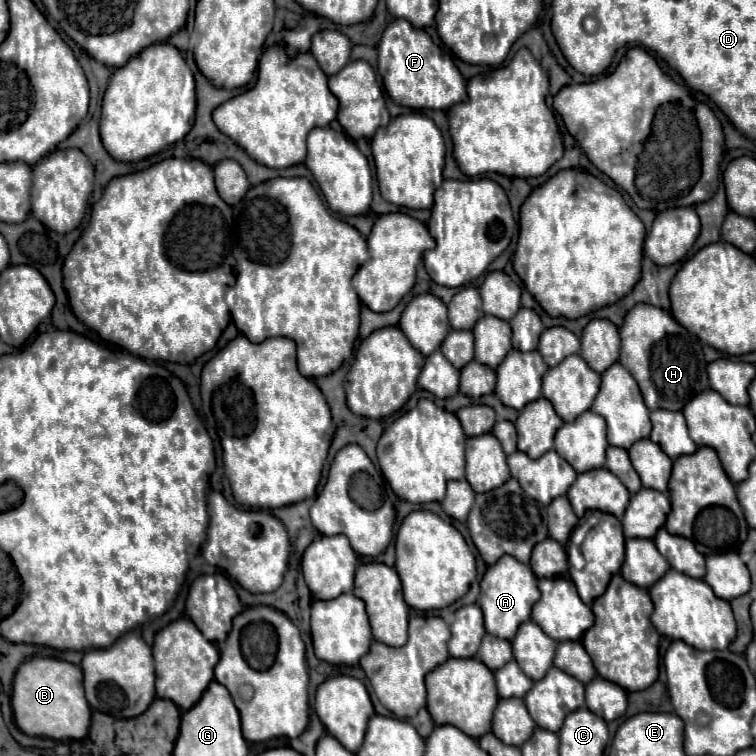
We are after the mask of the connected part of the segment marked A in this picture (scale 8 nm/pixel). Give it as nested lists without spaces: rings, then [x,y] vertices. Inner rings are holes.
[[[501,556],[493,566],[487,568],[481,580],[481,596],[477,600],[485,616],[485,628],[489,634],[513,640],[519,624],[531,618],[531,606],[539,600],[537,576],[527,564],[519,564],[513,556]]]

